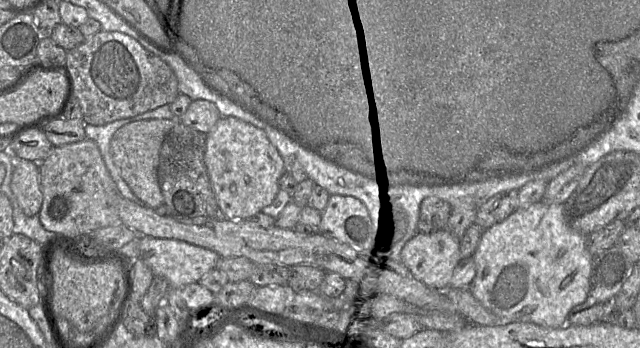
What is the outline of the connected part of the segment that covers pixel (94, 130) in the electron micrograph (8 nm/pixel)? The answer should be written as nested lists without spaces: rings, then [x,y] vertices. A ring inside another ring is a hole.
[[[125,118],[116,120],[114,122],[102,126],[85,124],[85,134],[87,139],[92,140],[97,144],[105,162],[105,165],[113,181],[116,183],[121,195],[135,203],[144,205],[137,196],[135,197],[134,192],[131,190],[127,182],[121,176],[120,170],[115,165],[111,154],[110,145],[113,135],[119,128],[131,122],[131,118]]]

